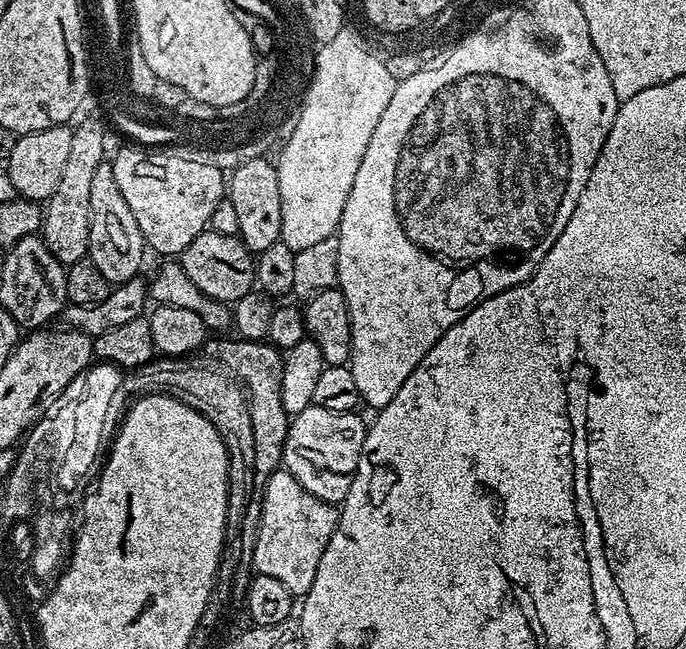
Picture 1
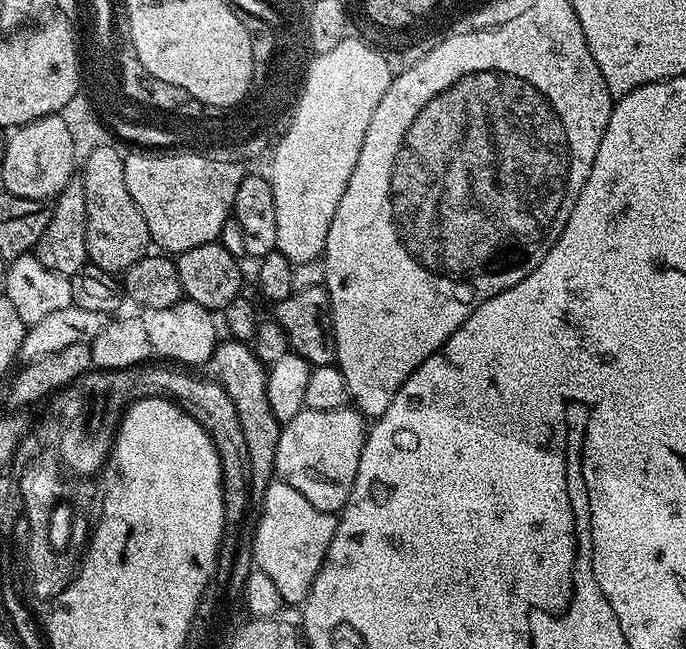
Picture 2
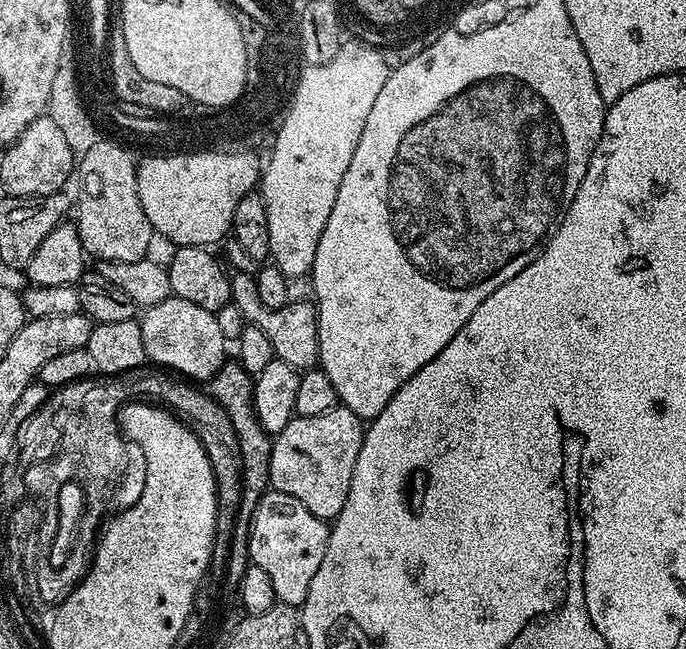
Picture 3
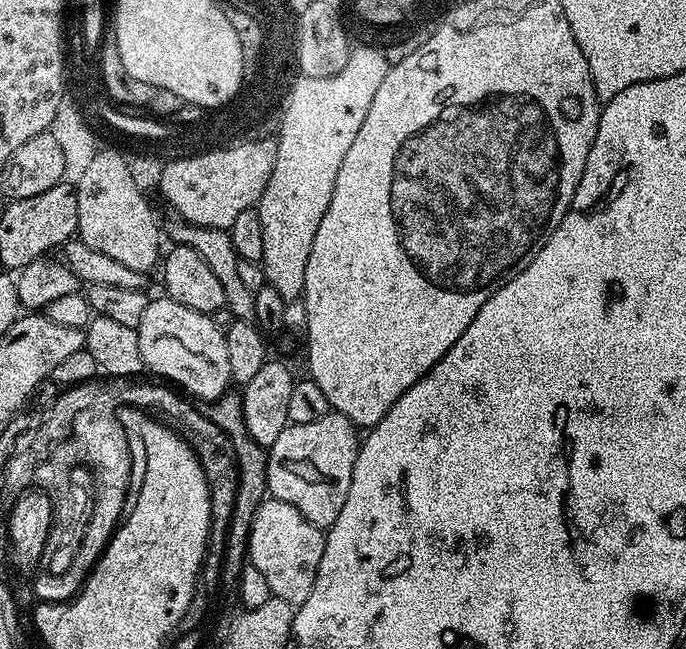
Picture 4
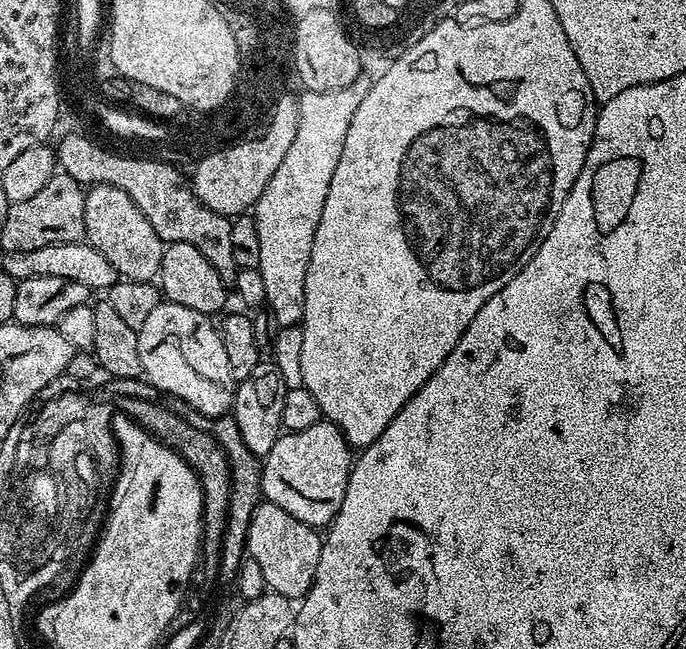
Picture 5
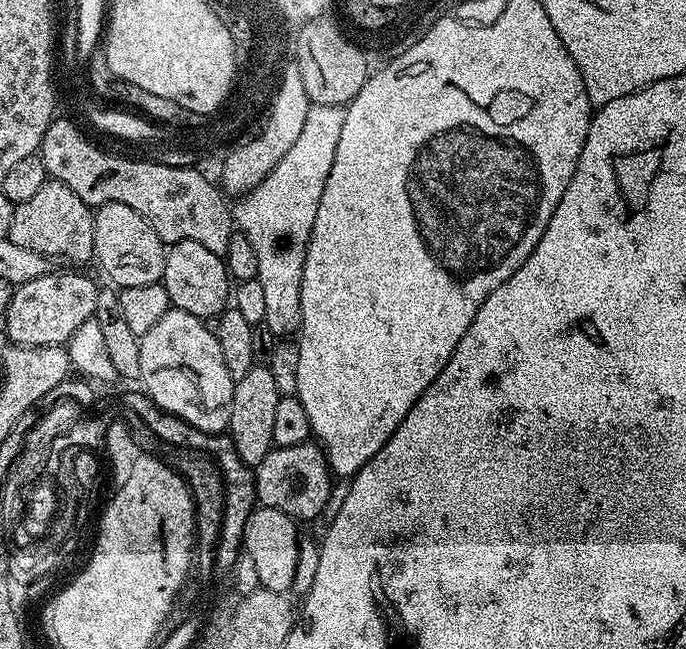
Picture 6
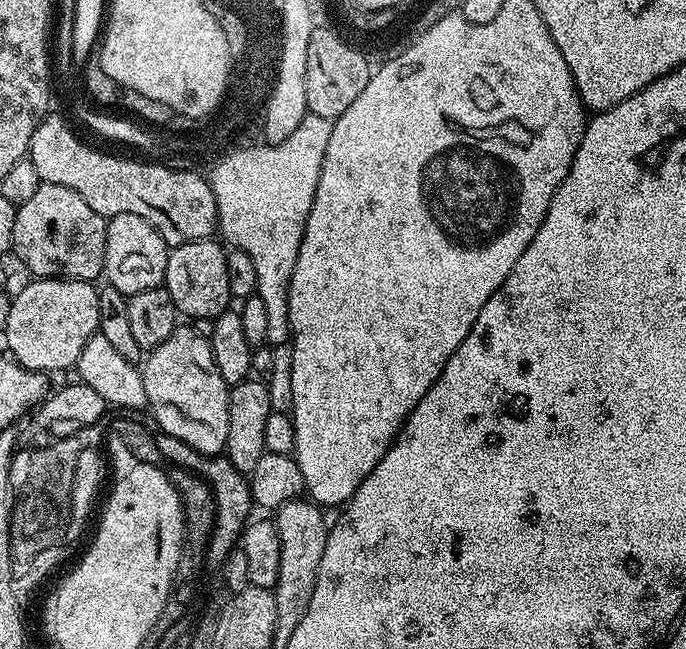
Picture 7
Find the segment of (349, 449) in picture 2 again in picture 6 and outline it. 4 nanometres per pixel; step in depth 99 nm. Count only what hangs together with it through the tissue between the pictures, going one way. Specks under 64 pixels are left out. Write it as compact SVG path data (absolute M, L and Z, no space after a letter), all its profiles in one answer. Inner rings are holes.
M316 442L285 448L273 447L266 458L255 465L254 471L257 501L265 508L282 510L297 522L314 519L332 496L334 476L324 458L321 445Z

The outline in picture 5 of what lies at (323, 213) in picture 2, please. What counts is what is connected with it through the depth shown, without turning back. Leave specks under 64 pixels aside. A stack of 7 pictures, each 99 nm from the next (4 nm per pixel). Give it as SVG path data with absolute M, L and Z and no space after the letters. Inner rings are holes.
M355 80L345 88L305 91L304 97L299 97L298 134L294 134L294 142L290 142L282 166L274 170L274 178L270 178L266 190L254 205L259 269L266 286L264 304L280 328L289 328L291 324L303 321L306 270L310 266L314 230L318 230L318 218L322 218L322 206L326 206L326 190L330 190L334 166L338 166L338 158L342 158L346 130L350 130L354 110L362 106L362 98L366 98L368 90L356 88Z

